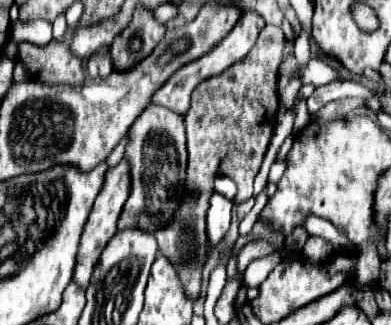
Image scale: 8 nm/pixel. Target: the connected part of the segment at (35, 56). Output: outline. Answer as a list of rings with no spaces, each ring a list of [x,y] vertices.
[[[66,30],[64,42],[50,42],[46,46],[36,46],[30,42],[18,44],[18,58],[28,66],[32,78],[40,78],[48,84],[68,84],[80,86],[84,82],[82,60],[68,52],[68,40],[76,30]]]

